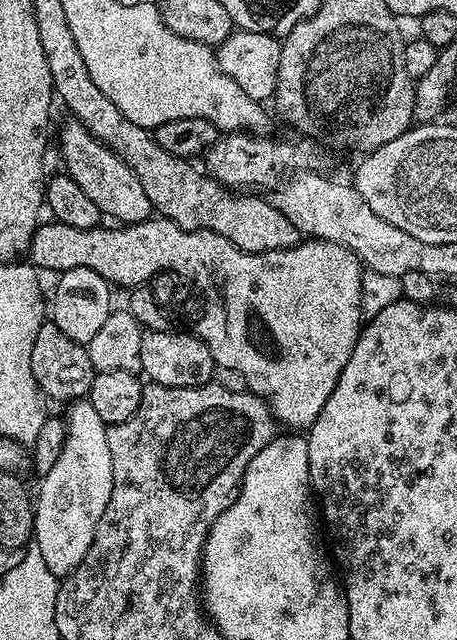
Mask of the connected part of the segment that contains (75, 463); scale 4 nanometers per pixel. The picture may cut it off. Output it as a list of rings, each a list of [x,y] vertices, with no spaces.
[[[79,399],[69,406],[64,413],[66,422],[66,438],[60,451],[60,459],[52,467],[52,471],[41,474],[42,486],[36,489],[36,504],[34,506],[33,544],[44,555],[44,563],[48,563],[48,571],[52,571],[59,579],[70,576],[84,555],[88,555],[88,547],[92,547],[92,539],[96,535],[96,527],[112,499],[112,451],[108,451],[108,426],[92,407],[89,399]]]

